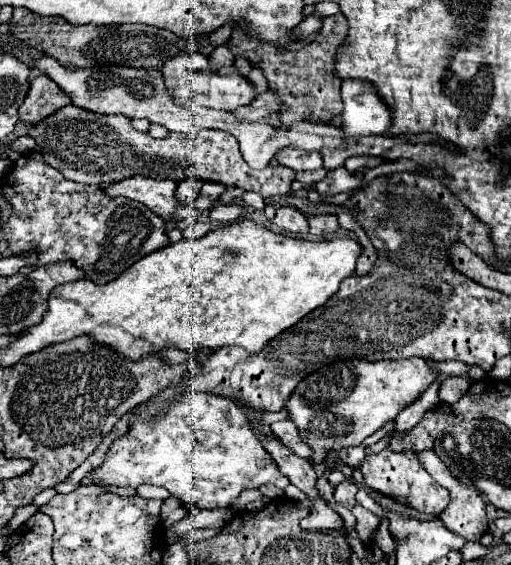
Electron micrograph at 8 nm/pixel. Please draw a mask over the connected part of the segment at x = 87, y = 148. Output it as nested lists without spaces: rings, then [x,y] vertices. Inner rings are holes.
[[[65,105],[35,127],[29,127],[29,135],[39,143],[49,165],[59,169],[67,179],[89,185],[105,185],[137,173],[155,179],[173,179],[175,183],[195,177],[257,191],[263,199],[271,199],[287,197],[291,193],[289,185],[295,177],[293,169],[283,165],[269,165],[253,177],[253,169],[245,163],[237,139],[227,131],[205,129],[195,135],[169,133],[165,139],[153,139],[149,133],[135,131],[131,119],[125,115],[99,115],[75,105]]]

